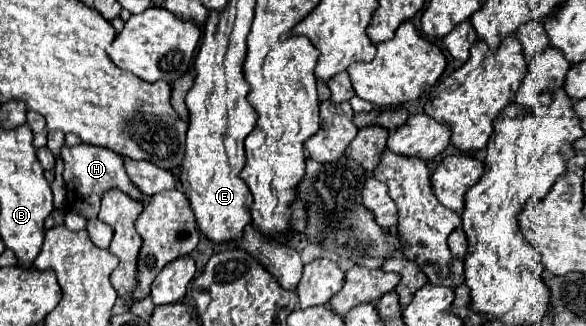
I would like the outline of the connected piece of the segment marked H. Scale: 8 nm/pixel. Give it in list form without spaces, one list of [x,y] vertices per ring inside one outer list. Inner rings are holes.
[[[80,143],[76,147],[68,147],[62,145],[60,151],[62,159],[64,159],[64,183],[66,183],[66,197],[68,197],[68,207],[78,211],[80,215],[84,215],[86,219],[94,219],[98,217],[100,211],[100,199],[102,193],[118,187],[124,193],[128,193],[130,197],[142,201],[142,193],[132,185],[132,181],[126,175],[124,169],[124,159],[120,155],[116,155],[114,151],[108,151],[104,147],[96,147],[96,145],[86,145]]]

